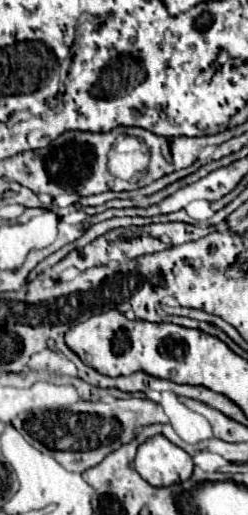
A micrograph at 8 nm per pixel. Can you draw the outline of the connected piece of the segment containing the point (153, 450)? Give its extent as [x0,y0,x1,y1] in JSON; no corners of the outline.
[134,436,194,488]

